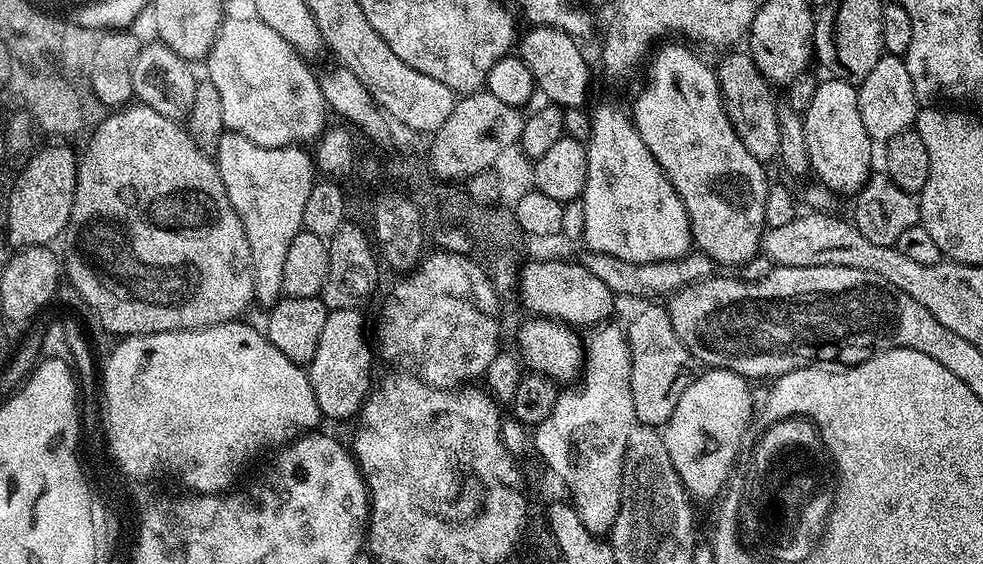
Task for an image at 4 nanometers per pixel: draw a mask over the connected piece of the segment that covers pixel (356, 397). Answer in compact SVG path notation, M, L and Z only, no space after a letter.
M355 308L329 311L326 326L322 330L322 338L318 338L318 350L312 363L306 368L310 386L314 390L314 398L318 398L320 413L327 419L328 416L332 420L348 420L351 416L353 419L363 408L374 384L374 379L372 380L374 352L370 347L369 337L368 340L364 337L364 320L360 315Z

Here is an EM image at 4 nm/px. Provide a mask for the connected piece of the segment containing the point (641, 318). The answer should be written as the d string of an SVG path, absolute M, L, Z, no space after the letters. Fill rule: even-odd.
M660 302L645 303L644 309L632 320L632 325L627 325L628 345L630 346L630 398L634 402L634 414L641 424L663 426L667 424L670 414L674 414L674 406L678 406L678 398L690 386L694 378L694 361L690 350L674 334L674 326L670 322L670 314L667 307Z

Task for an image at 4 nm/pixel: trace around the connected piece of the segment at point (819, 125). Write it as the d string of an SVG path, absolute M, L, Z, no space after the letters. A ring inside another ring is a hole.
M833 78L821 79L816 85L814 96L810 98L807 112L803 113L806 150L809 152L809 166L811 175L816 175L821 185L833 194L849 192L855 194L865 184L870 175L868 167L872 164L872 148L874 141L866 134L866 126L862 126L862 114L858 110L855 83Z

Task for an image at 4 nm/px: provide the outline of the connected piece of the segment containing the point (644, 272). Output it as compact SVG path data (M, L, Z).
M698 250L691 251L678 259L652 263L628 262L625 259L615 258L613 255L602 254L601 252L587 251L583 255L580 262L592 274L597 275L606 286L610 287L614 296L632 296L642 298L641 300L664 298L688 284L693 284L694 281L707 280L709 276L713 275L716 268L712 260Z

